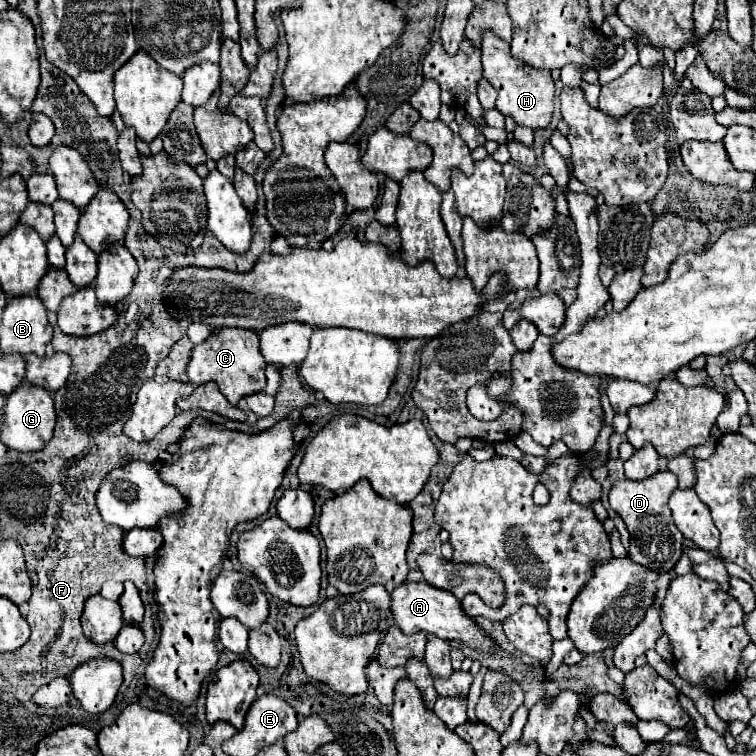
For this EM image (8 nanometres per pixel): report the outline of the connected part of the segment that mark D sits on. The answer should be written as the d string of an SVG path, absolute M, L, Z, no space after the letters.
M663 470L645 480L621 478L609 490L609 504L623 518L623 522L627 524L627 530L631 534L629 556L635 558L635 562L645 564L651 570L659 570L659 572L673 570L673 566L677 564L677 560L683 552L683 548L681 548L683 534L673 524L671 510L667 506L667 498L669 498L671 490L675 490L675 488L677 488L677 476L669 470Z

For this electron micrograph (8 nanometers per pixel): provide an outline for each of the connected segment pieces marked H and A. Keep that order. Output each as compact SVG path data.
M487 30L483 34L481 50L483 50L483 78L489 80L499 92L497 110L505 116L511 116L515 124L521 124L527 128L549 126L551 112L553 112L553 94L555 94L551 72L531 68L525 62L519 62L517 58L513 58L509 52L509 42L499 38L493 30Z
M405 582L401 586L397 586L391 592L391 616L395 626L403 632L403 634L413 634L413 632L427 632L427 634L435 634L443 640L461 640L465 644L471 644L475 648L481 650L493 650L491 638L471 622L469 616L465 616L465 612L459 606L459 600L441 588L435 588L427 582Z

